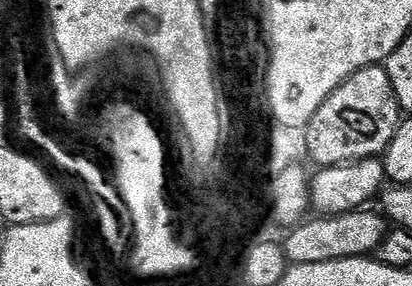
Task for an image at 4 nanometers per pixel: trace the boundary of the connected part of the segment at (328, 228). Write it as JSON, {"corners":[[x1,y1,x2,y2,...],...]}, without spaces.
{"corners":[[362,207,334,217,317,215,314,221,306,220,298,224,288,232,290,234,282,244,286,260,293,265,306,265,331,263,348,257,369,257,391,229,390,222,380,212,372,213,371,210]]}

